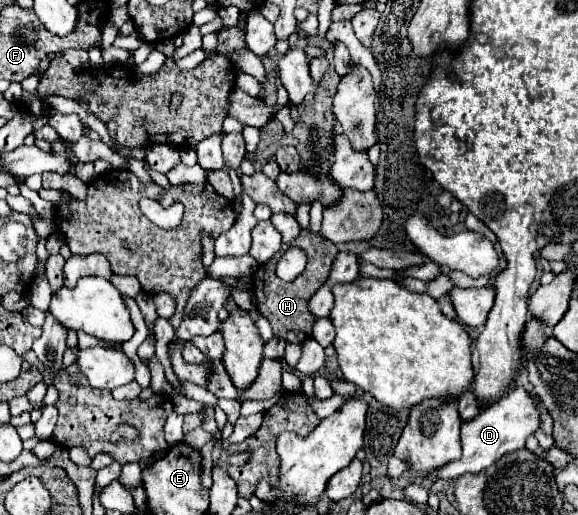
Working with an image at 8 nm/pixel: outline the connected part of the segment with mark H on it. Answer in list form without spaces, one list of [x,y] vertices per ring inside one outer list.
[[[302,230],[300,236],[294,240],[294,246],[306,250],[308,254],[308,264],[306,270],[294,280],[294,282],[282,282],[276,276],[276,264],[282,256],[282,252],[286,248],[290,248],[290,244],[284,244],[282,250],[270,258],[270,262],[262,264],[256,274],[254,274],[254,296],[256,296],[256,306],[258,310],[270,320],[272,328],[274,328],[274,336],[282,338],[286,342],[304,342],[306,338],[310,338],[312,334],[312,326],[316,322],[314,314],[308,308],[308,300],[314,296],[314,292],[326,282],[328,272],[330,272],[330,264],[338,254],[338,246],[334,242],[328,242],[320,232],[310,232],[310,230]]]

